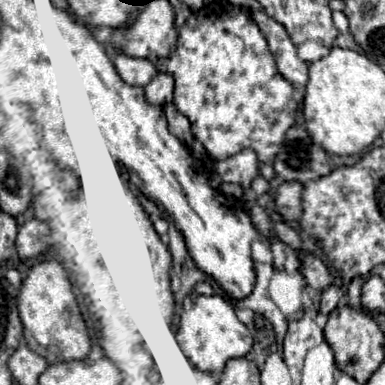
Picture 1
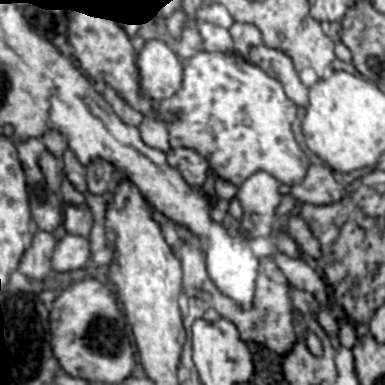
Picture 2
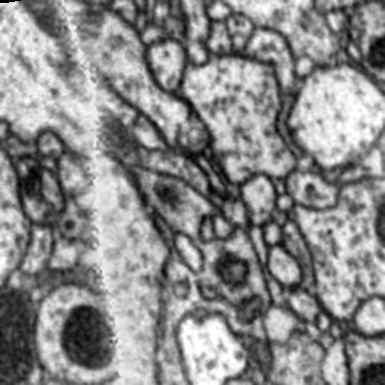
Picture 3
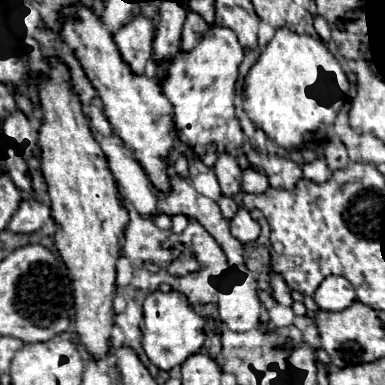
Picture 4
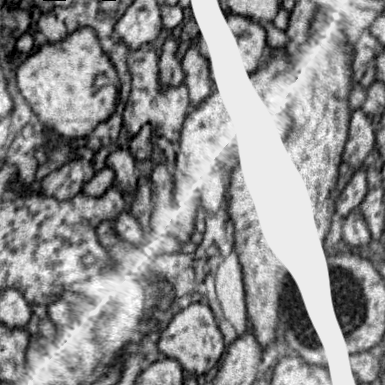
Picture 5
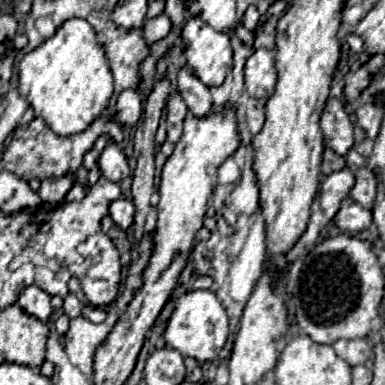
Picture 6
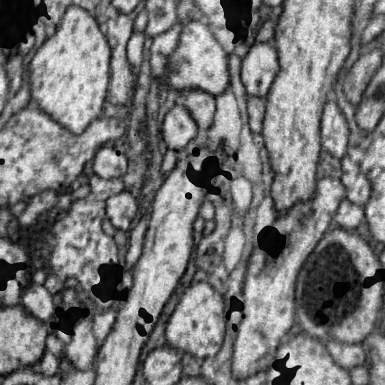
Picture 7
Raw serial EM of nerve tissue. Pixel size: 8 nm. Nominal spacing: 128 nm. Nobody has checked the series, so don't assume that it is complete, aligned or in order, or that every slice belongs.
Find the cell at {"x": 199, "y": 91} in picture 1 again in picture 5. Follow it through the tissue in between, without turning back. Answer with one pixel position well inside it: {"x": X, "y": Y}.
{"x": 165, "y": 108}

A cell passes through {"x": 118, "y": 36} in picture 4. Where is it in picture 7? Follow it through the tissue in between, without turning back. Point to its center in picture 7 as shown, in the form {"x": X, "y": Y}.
{"x": 199, "y": 64}

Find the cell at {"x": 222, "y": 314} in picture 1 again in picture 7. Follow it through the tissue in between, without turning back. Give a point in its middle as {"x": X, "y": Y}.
{"x": 197, "y": 326}

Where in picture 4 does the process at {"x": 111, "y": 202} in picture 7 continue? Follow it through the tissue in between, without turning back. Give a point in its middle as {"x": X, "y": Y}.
{"x": 244, "y": 227}

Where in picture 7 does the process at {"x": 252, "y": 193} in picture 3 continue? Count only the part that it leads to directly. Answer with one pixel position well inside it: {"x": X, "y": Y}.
{"x": 108, "y": 165}

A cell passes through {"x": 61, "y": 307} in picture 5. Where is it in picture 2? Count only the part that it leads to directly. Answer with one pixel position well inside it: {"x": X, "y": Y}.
{"x": 305, "y": 302}

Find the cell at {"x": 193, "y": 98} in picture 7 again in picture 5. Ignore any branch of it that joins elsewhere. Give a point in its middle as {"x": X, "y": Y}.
{"x": 195, "y": 72}

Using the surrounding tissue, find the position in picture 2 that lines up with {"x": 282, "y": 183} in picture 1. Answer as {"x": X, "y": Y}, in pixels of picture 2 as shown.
{"x": 295, "y": 208}

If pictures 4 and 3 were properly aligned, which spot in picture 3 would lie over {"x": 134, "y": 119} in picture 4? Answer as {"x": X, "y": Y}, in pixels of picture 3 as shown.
{"x": 175, "y": 137}

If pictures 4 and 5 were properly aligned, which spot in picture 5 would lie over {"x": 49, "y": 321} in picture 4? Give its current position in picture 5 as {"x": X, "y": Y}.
{"x": 304, "y": 342}

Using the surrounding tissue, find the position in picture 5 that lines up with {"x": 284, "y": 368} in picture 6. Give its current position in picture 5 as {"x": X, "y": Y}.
{"x": 278, "y": 384}

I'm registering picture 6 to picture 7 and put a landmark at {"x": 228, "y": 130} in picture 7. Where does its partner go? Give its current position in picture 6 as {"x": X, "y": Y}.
{"x": 221, "y": 130}

